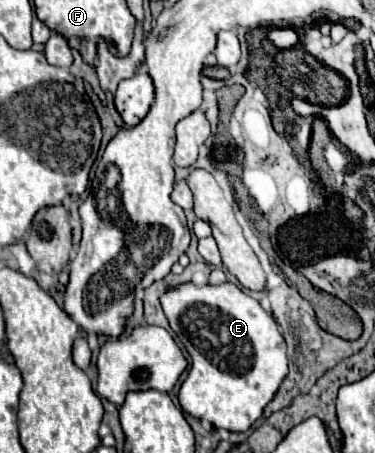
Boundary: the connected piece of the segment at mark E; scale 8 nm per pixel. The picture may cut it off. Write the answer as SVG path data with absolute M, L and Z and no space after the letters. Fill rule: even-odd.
M224 281L220 285L180 283L160 295L160 305L170 323L170 329L178 335L180 343L192 359L188 377L184 379L178 393L182 409L198 419L210 421L214 427L246 431L262 415L264 407L272 401L278 385L288 373L286 341L272 313L268 313L252 295L244 293L232 281Z

